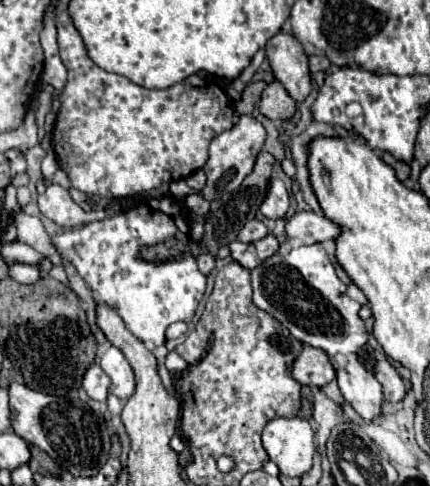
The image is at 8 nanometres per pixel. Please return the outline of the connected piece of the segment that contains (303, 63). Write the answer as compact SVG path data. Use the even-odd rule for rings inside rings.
M278 31L266 43L266 55L274 77L286 87L288 95L296 101L304 101L310 93L310 71L308 55L304 53L300 41L286 31Z

